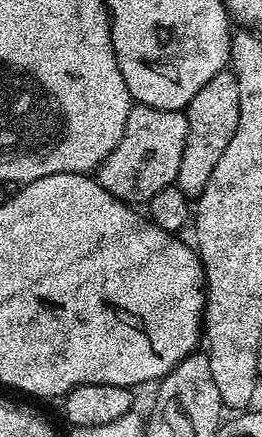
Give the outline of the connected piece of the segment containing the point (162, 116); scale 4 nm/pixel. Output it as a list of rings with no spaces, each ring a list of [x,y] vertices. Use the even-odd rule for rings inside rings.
[[[135,104],[132,107],[129,118],[125,122],[125,130],[108,154],[107,159],[97,169],[97,179],[109,194],[113,194],[122,200],[124,204],[132,206],[145,206],[160,190],[172,187],[177,178],[177,172],[181,170],[181,154],[185,154],[185,138],[187,137],[186,111],[170,112],[169,110],[157,110],[153,106]]]

